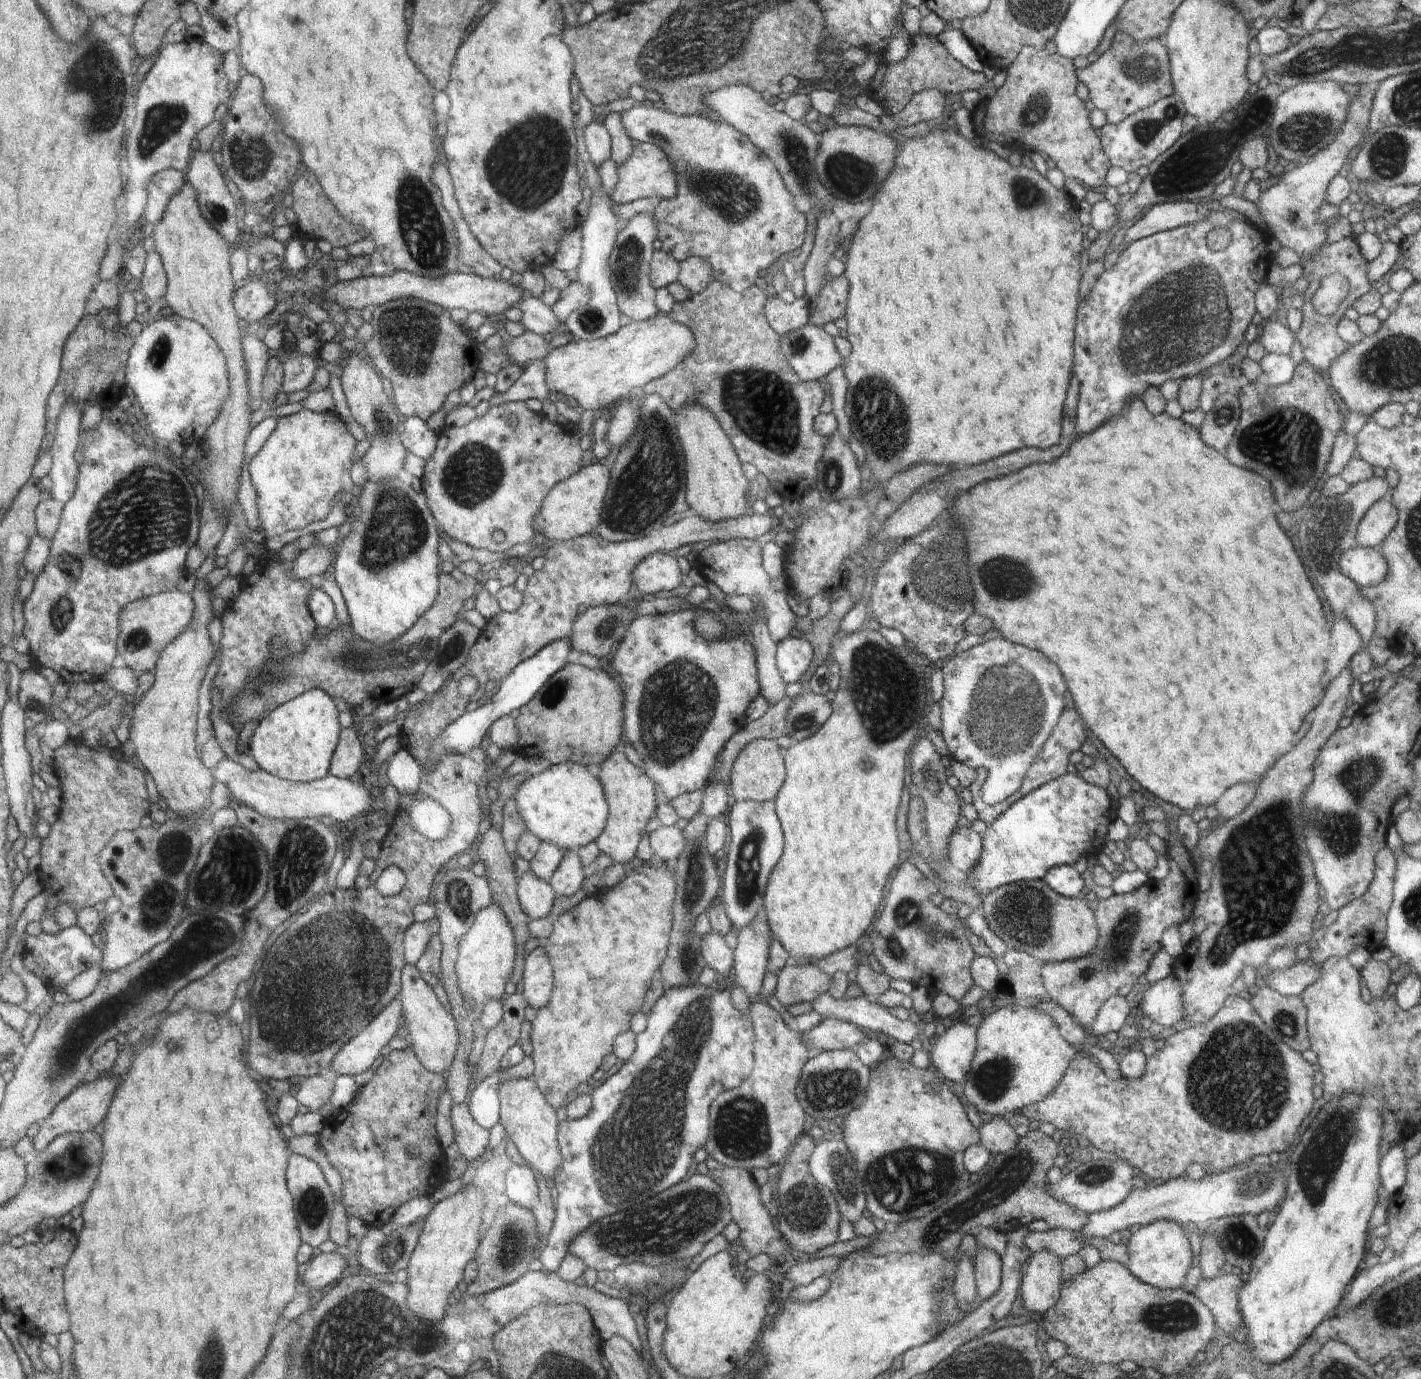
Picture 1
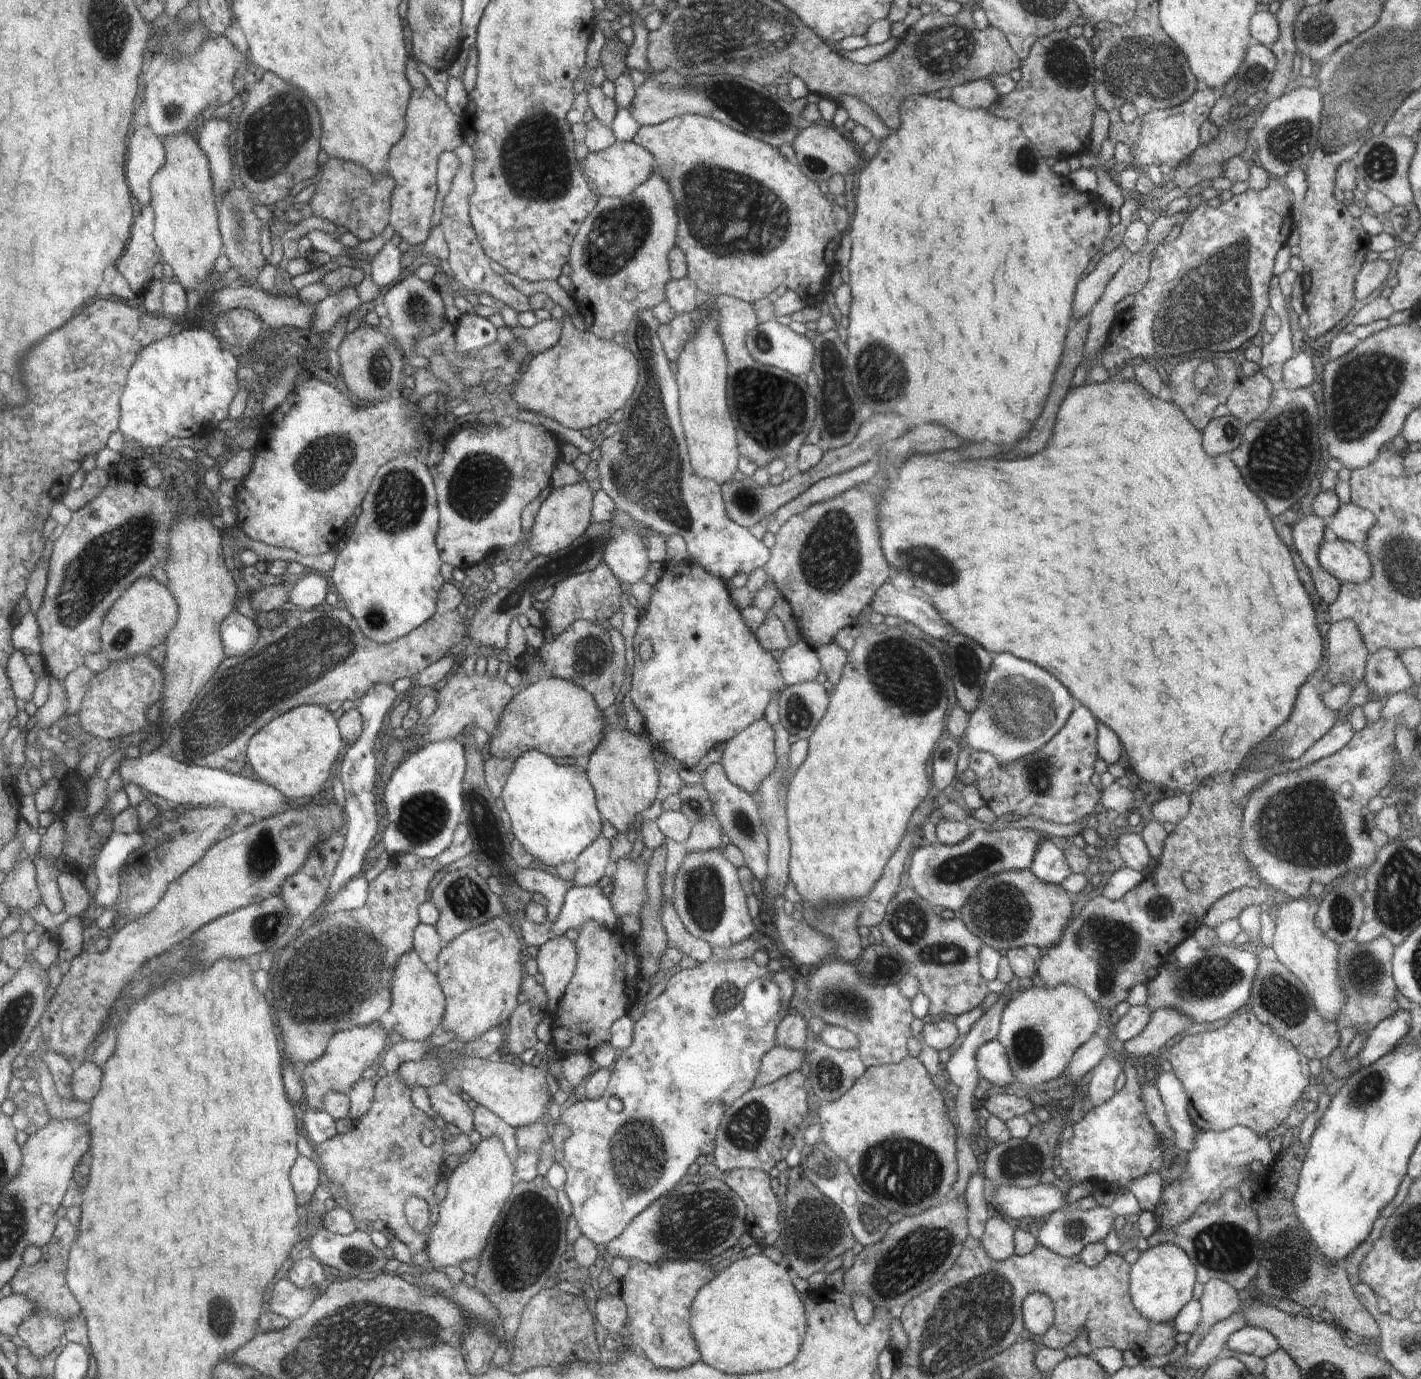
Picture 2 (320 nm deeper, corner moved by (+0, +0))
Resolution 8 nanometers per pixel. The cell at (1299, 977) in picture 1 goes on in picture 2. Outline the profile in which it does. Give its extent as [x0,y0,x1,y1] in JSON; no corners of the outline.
[1147,937,1260,1023]

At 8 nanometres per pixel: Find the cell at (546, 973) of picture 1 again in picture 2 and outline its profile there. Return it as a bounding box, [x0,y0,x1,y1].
[536,938,576,1014]

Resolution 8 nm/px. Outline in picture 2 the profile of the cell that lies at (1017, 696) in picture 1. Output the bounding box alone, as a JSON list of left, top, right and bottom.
[963,654,1073,767]

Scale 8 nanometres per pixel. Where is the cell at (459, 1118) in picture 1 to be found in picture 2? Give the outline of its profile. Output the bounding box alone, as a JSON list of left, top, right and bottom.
[426,1083,475,1135]

